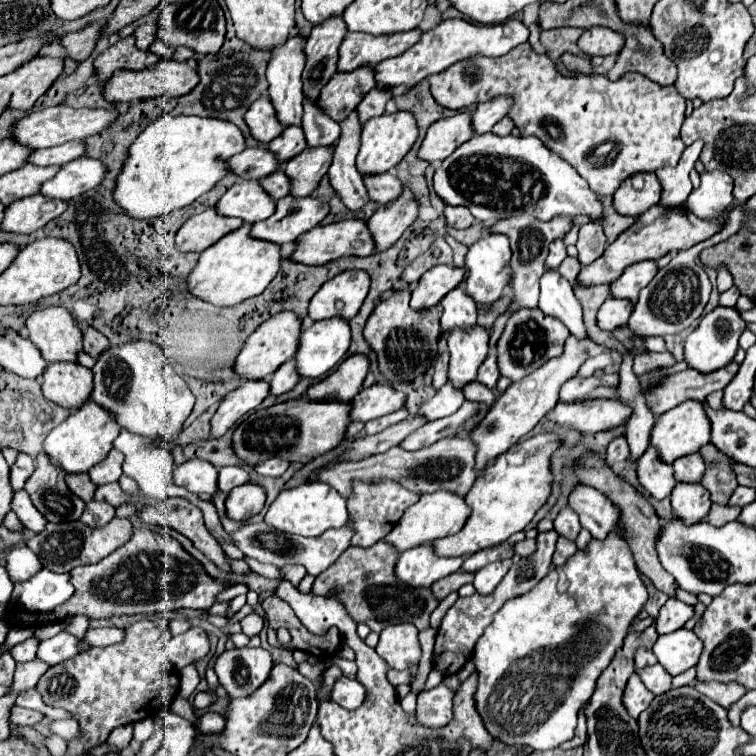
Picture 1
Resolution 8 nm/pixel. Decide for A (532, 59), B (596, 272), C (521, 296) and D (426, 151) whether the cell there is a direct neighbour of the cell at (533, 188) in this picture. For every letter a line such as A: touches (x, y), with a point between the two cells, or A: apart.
A: touches (566, 161)
B: apart
C: touches (533, 216)
D: touches (458, 146)

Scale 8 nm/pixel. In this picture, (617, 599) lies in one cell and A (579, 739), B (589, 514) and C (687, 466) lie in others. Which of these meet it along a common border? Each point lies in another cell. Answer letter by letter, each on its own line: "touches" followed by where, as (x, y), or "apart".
A: touches (574, 728)
B: touches (604, 538)
C: apart

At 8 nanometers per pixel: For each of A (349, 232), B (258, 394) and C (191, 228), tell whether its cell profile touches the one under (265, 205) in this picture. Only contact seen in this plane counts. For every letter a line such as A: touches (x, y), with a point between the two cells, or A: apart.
A: apart
B: apart
C: touches (228, 215)

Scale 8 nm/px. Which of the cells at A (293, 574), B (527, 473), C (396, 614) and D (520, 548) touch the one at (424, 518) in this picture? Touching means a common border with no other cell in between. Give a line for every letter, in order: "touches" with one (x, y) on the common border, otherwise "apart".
A: apart
B: touches (462, 526)
C: touches (390, 545)
D: apart

